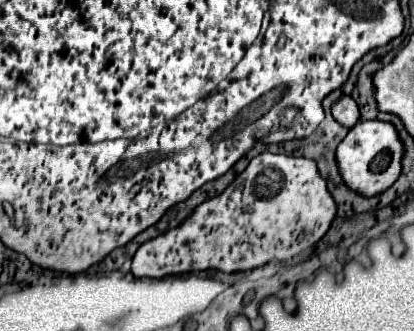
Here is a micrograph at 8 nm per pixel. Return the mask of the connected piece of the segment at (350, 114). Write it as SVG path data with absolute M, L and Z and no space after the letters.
M341 97L333 107L331 107L331 115L337 123L345 125L345 127L353 127L359 121L359 107L351 97Z

